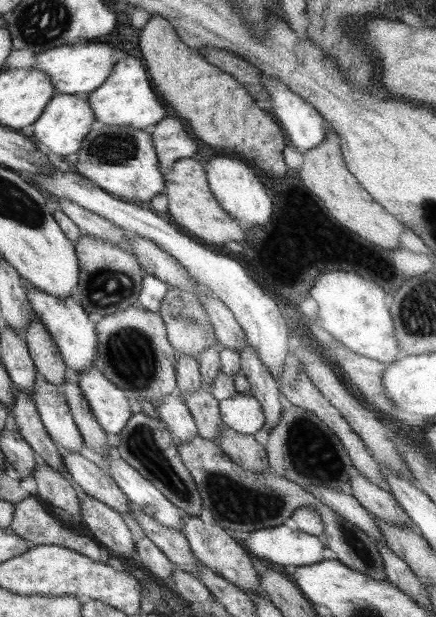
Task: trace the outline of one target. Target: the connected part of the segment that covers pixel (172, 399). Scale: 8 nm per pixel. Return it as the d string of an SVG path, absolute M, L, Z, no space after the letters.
M177 392L161 397L157 412L159 420L166 424L174 440L183 443L183 441L191 441L193 437L197 436L198 428L195 419Z

